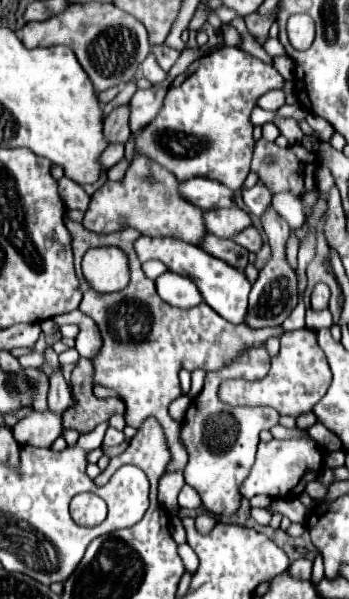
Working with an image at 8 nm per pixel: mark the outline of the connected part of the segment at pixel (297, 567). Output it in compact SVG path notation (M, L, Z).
M298 559L298 561L294 561L294 563L290 565L288 573L294 575L294 579L306 579L306 581L308 581L310 575L312 575L312 561L308 561L308 559Z

